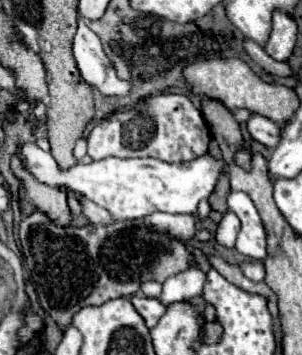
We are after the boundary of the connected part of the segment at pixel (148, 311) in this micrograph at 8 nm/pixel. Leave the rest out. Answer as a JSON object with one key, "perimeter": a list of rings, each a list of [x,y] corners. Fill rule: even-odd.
{"perimeter":[[[132,296],[130,298],[132,304],[138,308],[138,312],[142,314],[142,318],[146,320],[148,328],[154,328],[156,322],[160,320],[160,316],[166,312],[166,306],[162,302],[158,302],[156,298],[146,298],[146,296]]]}

